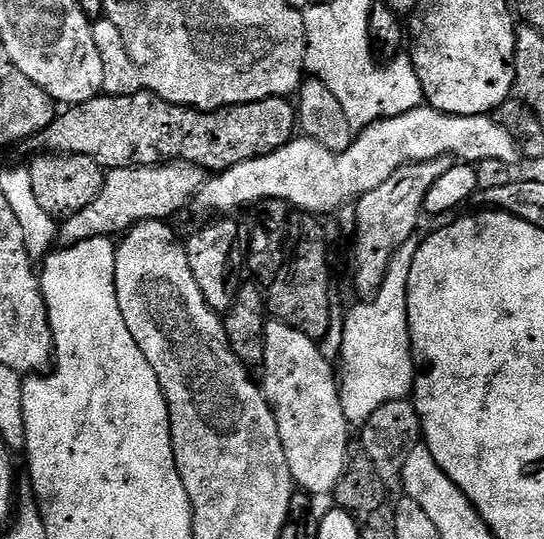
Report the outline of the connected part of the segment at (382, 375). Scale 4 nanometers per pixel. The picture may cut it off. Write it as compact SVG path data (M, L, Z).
M420 239L405 240L392 256L385 280L374 298L350 307L344 320L339 398L345 420L351 428L362 428L381 404L404 401L415 389L415 361L411 359L411 333L407 319L409 268L417 256Z

